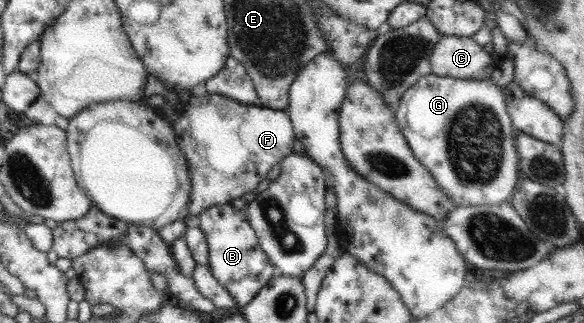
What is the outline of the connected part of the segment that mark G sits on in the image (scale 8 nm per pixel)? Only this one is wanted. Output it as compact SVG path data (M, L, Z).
M430 74L414 83L403 94L401 107L395 109L396 122L400 124L416 160L426 166L436 184L451 196L458 207L502 204L511 198L518 184L517 131L508 115L503 89L494 84L496 78L497 74L493 74L488 79L460 80Z

